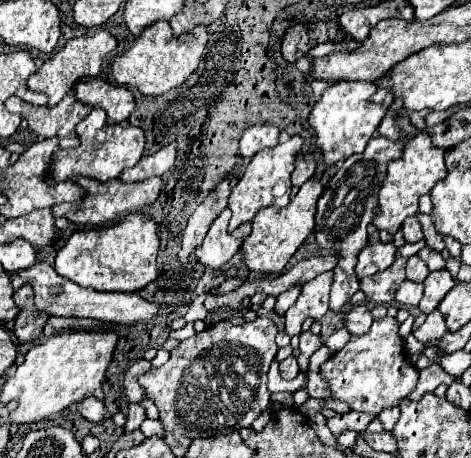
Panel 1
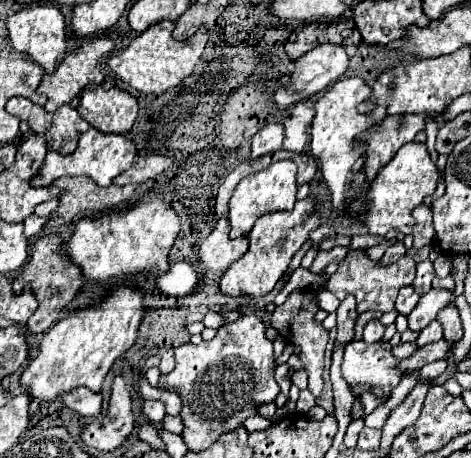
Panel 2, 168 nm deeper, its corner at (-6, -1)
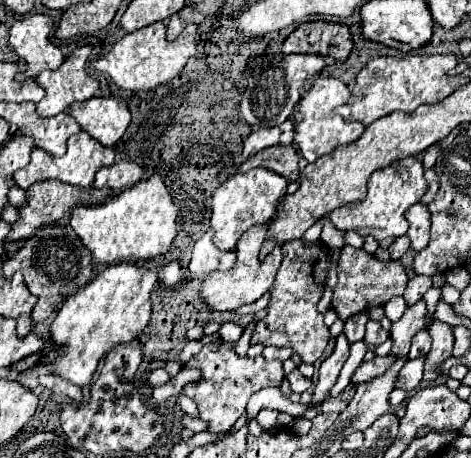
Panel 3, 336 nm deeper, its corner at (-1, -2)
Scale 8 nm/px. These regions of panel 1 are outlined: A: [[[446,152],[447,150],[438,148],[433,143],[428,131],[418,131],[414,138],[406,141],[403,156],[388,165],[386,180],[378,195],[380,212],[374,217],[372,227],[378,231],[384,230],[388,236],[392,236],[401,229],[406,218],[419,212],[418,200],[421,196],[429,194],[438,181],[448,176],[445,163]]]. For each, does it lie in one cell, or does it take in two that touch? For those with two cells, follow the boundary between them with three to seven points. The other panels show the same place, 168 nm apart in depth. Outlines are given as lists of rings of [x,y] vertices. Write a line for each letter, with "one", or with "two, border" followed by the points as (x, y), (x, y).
A: one

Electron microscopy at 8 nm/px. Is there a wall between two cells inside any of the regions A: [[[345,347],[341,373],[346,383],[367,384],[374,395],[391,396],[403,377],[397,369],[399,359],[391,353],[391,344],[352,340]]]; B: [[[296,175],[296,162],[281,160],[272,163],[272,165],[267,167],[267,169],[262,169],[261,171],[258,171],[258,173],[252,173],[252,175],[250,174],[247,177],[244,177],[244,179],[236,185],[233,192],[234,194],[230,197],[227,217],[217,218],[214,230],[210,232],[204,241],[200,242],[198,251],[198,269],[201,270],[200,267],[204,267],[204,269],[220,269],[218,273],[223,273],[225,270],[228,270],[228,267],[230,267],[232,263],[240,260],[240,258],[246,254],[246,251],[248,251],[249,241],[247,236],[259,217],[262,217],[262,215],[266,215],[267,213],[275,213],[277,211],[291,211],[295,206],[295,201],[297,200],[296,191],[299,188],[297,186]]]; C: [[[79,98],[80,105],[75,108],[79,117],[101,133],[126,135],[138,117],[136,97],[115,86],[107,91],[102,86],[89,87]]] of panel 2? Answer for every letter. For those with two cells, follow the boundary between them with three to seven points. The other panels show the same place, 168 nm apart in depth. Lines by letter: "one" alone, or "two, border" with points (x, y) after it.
A: one
B: two, border (227, 217), (228, 235), (231, 238), (246, 236)
C: one

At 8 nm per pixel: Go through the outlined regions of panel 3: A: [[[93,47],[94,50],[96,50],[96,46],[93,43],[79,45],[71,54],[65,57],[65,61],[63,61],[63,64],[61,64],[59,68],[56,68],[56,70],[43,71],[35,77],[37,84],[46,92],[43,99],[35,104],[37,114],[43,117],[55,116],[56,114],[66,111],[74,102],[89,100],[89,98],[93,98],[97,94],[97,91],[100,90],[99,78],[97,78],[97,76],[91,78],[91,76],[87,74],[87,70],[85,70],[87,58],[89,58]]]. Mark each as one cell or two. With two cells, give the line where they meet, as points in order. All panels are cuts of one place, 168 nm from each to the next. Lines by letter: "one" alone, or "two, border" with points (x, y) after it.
A: one

